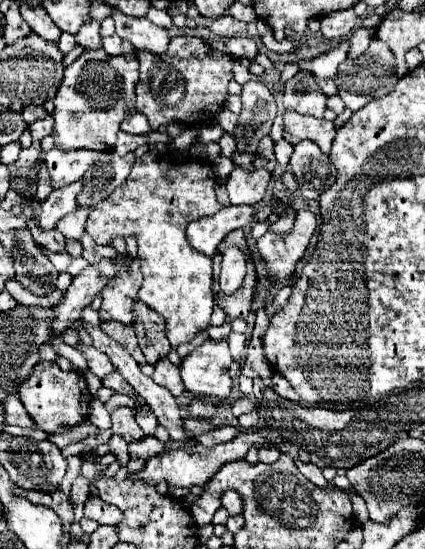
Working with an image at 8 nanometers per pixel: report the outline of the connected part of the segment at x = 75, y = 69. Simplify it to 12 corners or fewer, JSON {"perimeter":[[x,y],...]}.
{"perimeter":[[85,50],[53,98],[59,150],[107,152],[135,112],[137,54]]}

